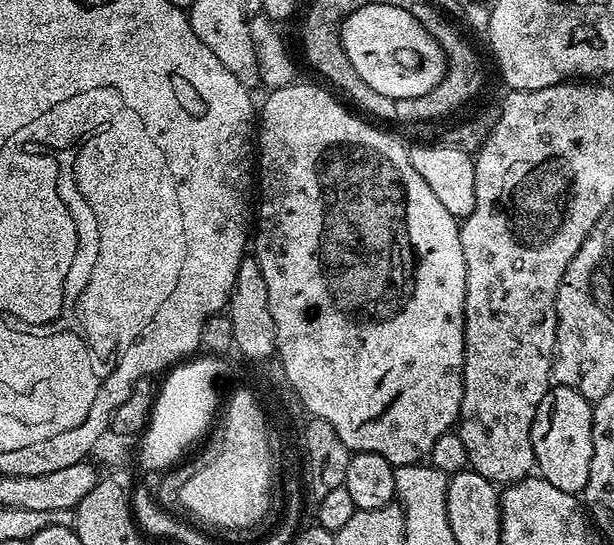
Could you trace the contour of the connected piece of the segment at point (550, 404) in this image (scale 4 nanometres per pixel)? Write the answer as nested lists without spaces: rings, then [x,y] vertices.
[[[550,387],[543,402],[539,402],[535,410],[535,422],[531,426],[531,446],[536,471],[544,480],[551,482],[551,486],[564,492],[584,493],[587,478],[591,478],[591,454],[593,453],[593,404],[591,401],[570,388]]]

